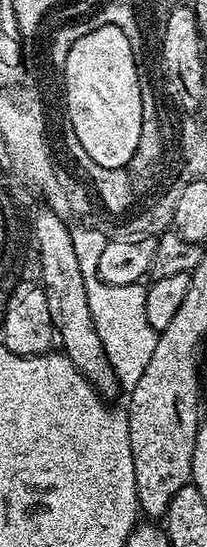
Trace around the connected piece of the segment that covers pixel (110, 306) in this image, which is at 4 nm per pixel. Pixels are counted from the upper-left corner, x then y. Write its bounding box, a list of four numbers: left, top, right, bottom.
[94,284,157,383]

